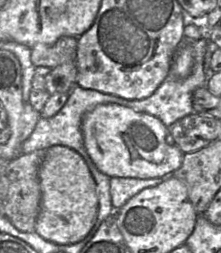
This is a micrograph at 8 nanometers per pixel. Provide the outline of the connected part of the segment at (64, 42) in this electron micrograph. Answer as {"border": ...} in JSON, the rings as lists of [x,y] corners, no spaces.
{"border":[[[63,36],[52,45],[36,44],[30,48],[30,59],[35,67],[55,68],[76,62],[78,37]]]}

